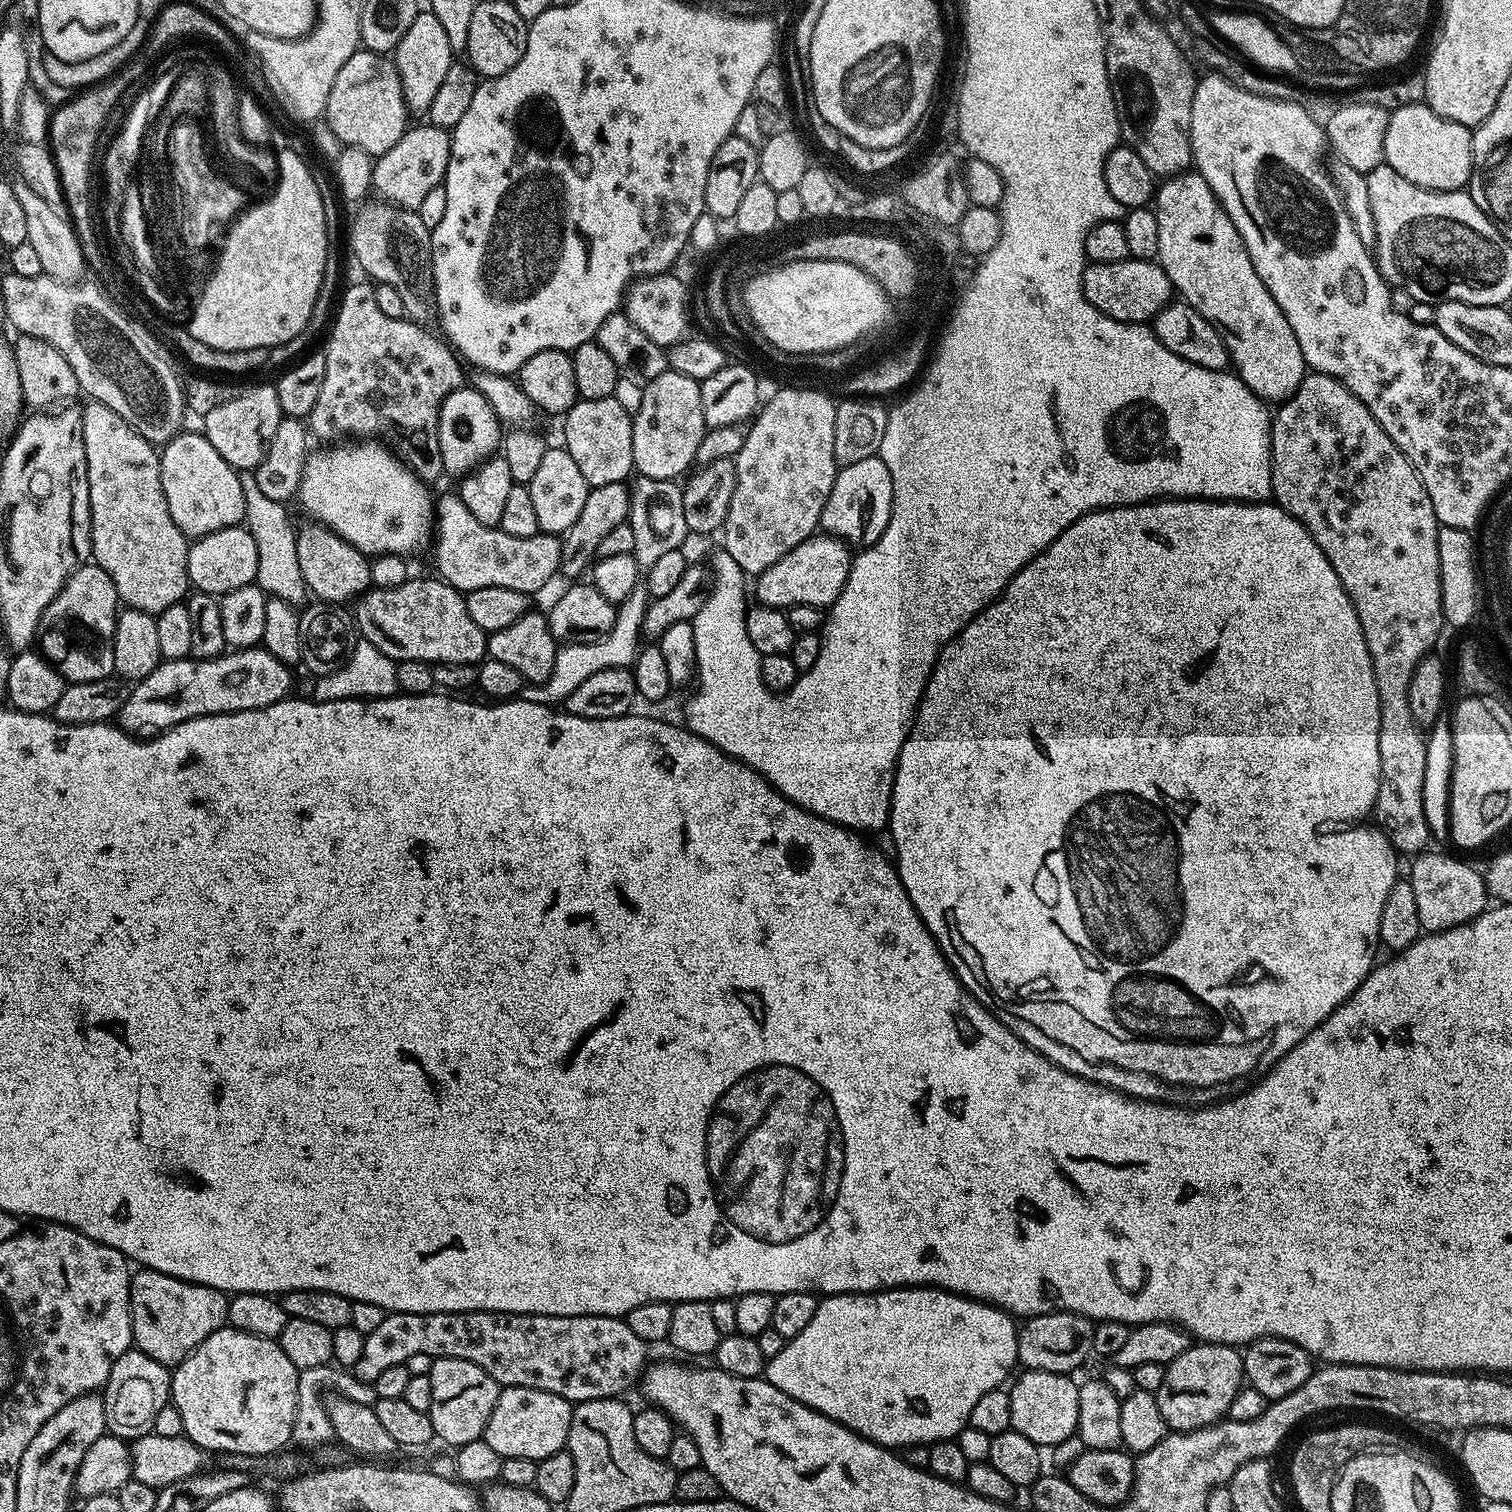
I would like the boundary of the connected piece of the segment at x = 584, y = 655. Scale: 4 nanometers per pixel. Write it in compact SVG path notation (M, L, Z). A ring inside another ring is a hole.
M617 615L614 626L592 644L566 644L557 651L554 658L554 670L550 670L550 678L543 684L525 686L520 692L519 699L535 704L549 706L559 705L570 694L570 690L578 687L578 682L586 682L590 674L598 674L598 670L607 668L628 668L636 658L638 644L632 641L632 626L625 620L624 615Z

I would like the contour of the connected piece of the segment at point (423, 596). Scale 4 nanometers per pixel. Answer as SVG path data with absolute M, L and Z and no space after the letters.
M409 578L402 586L372 588L365 592L354 604L359 635L397 662L422 660L430 665L438 662L480 664L488 650L488 636L470 618L465 593L439 578L431 579Z

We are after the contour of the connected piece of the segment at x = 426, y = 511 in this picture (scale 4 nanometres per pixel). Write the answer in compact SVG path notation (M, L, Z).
M360 438L355 442L336 442L321 448L324 448L321 452L309 451L302 482L295 495L308 518L334 530L334 534L369 558L386 554L408 558L411 552L429 547L434 536L434 496L428 493L429 485L387 444L375 438Z

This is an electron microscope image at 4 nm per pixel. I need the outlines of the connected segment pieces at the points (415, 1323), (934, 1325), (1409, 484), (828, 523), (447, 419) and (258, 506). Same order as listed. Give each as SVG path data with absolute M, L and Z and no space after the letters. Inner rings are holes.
M389 1312L384 1320L374 1329L374 1334L363 1337L360 1348L360 1357L356 1360L356 1376L360 1380L374 1382L382 1370L390 1366L406 1364L407 1359L414 1354L428 1354L433 1358L445 1356L446 1358L462 1358L466 1362L474 1362L474 1366L482 1366L490 1378L505 1387L526 1386L530 1390L546 1390L546 1394L558 1394L562 1398L571 1400L573 1405L581 1404L587 1400L610 1400L623 1397L632 1387L641 1383L642 1377L649 1367L648 1352L650 1346L634 1330L630 1330L627 1319L619 1316L536 1316L532 1312Z
M921 1286L888 1288L884 1292L840 1292L837 1296L824 1296L816 1305L814 1318L810 1318L810 1326L806 1326L802 1334L787 1341L784 1349L774 1354L772 1360L767 1361L766 1379L774 1386L778 1386L782 1394L790 1394L790 1398L826 1414L826 1418L854 1430L867 1440L873 1440L881 1448L902 1450L911 1444L930 1445L938 1440L957 1439L961 1430L969 1427L970 1410L974 1410L974 1406L985 1394L990 1394L990 1390L1001 1387L1005 1383L1003 1380L1007 1381L1013 1375L1012 1367L1017 1367L1018 1364L1019 1337L1018 1324L1011 1312L997 1308L994 1304L986 1304L983 1300L972 1300L969 1296L948 1292L944 1288Z
M1309 371L1305 375L1304 381L1300 383L1300 388L1295 394L1288 397L1279 405L1280 409L1275 409L1272 418L1272 500L1284 508L1318 542L1318 546L1326 554L1330 566L1334 566L1334 574L1342 582L1354 610L1358 614L1358 622L1362 626L1362 634L1366 638L1366 646L1370 650L1370 662L1374 666L1374 682L1378 686L1378 702L1380 703L1380 733L1378 734L1378 758L1380 759L1380 774L1383 780L1380 786L1380 794L1376 798L1374 809L1375 827L1383 832L1384 837L1392 843L1401 857L1415 858L1425 851L1430 844L1430 835L1426 822L1425 811L1423 810L1422 788L1423 778L1426 771L1426 736L1420 725L1414 722L1414 716L1410 714L1410 678L1412 671L1418 666L1422 657L1429 655L1436 644L1436 639L1440 636L1440 628L1445 627L1444 615L1442 614L1442 590L1440 589L1440 571L1438 570L1438 534L1441 525L1436 523L1434 506L1430 502L1430 494L1426 494L1426 486L1422 486L1422 478L1414 470L1412 463L1394 446L1390 434L1382 430L1382 426L1366 410L1366 406L1342 382L1330 378L1321 372Z
M879 455L862 458L862 462L854 462L837 471L830 498L826 498L826 506L822 506L820 528L849 546L878 542L878 538L882 538L882 530L886 530L886 522L890 522L893 498L894 482L890 482L886 462L882 462Z
M465 386L444 399L440 407L440 449L444 471L449 477L467 476L481 460L489 459L501 447L501 443L502 422L478 389Z
M241 471L240 481L244 495L243 523L258 546L258 574L255 583L269 597L277 596L288 604L303 605L304 596L309 595L309 590L302 578L302 569L298 567L297 525L292 525L285 502L274 502L274 498L266 498L266 494L262 494L251 471Z

